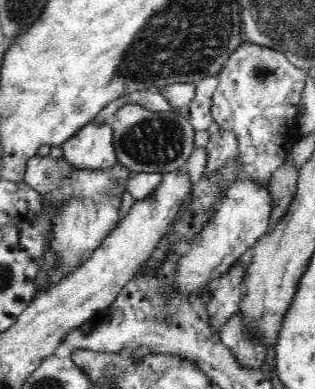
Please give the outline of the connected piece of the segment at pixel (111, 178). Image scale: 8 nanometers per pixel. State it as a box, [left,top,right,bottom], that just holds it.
[26,155,130,289]

